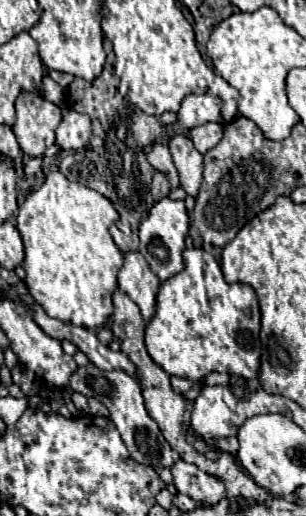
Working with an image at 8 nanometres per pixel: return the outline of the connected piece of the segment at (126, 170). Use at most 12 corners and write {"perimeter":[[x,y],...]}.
{"perimeter":[[108,70],[74,78],[66,106],[92,118],[100,154],[110,234],[138,250],[154,206],[146,150],[162,124],[126,102]]}

